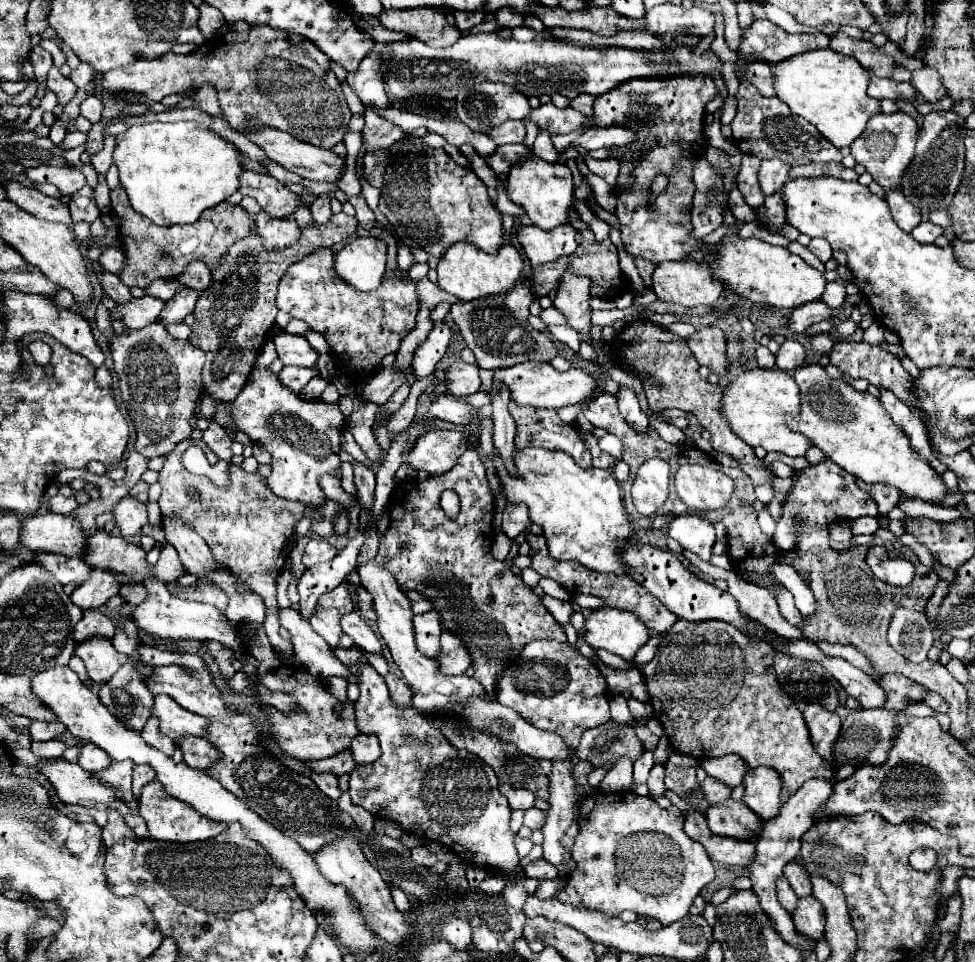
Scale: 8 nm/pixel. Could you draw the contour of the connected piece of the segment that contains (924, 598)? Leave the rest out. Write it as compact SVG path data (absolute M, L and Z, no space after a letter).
M796 521L796 555L792 557L790 565L806 577L806 585L810 587L816 613L804 619L798 629L814 641L828 641L840 645L852 645L860 653L864 653L870 661L870 667L876 673L902 673L906 677L914 677L914 665L902 663L902 657L888 645L886 629L888 623L898 607L908 607L916 611L924 611L930 599L930 593L938 581L938 575L926 569L916 557L912 563L916 567L916 575L910 585L894 587L882 583L874 577L874 573L866 565L866 547L854 547L852 551L836 551L830 547L828 527L808 521Z

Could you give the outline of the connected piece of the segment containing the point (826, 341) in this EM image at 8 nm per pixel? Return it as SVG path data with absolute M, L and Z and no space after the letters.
M818 333L818 335L812 337L812 345L814 345L814 349L820 351L822 355L828 355L830 349L832 349L832 345L834 345L834 341L832 341L830 335L826 335L826 333Z

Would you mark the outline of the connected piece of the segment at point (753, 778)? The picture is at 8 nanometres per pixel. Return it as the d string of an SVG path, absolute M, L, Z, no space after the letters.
M758 767L744 775L744 797L742 801L756 813L760 819L768 821L780 811L780 789L782 783L778 775L770 769Z

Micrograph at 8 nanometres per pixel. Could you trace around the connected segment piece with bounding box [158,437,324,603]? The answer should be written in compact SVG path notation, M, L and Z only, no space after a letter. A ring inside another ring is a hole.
M188 437L178 443L178 447L166 457L166 463L160 469L158 477L158 483L162 485L162 495L158 501L162 509L162 519L176 517L190 525L208 543L216 561L234 569L234 575L246 581L248 587L252 587L264 601L270 603L272 599L276 599L276 577L280 575L294 547L296 525L304 517L320 523L324 519L320 507L276 497L258 473L248 473L238 465L228 467L232 483L228 487L216 487L206 475L192 475L182 467L180 457L190 445L202 447L210 463L218 461L216 453L202 439ZM190 485L200 491L200 501L192 501L186 495L186 489Z

